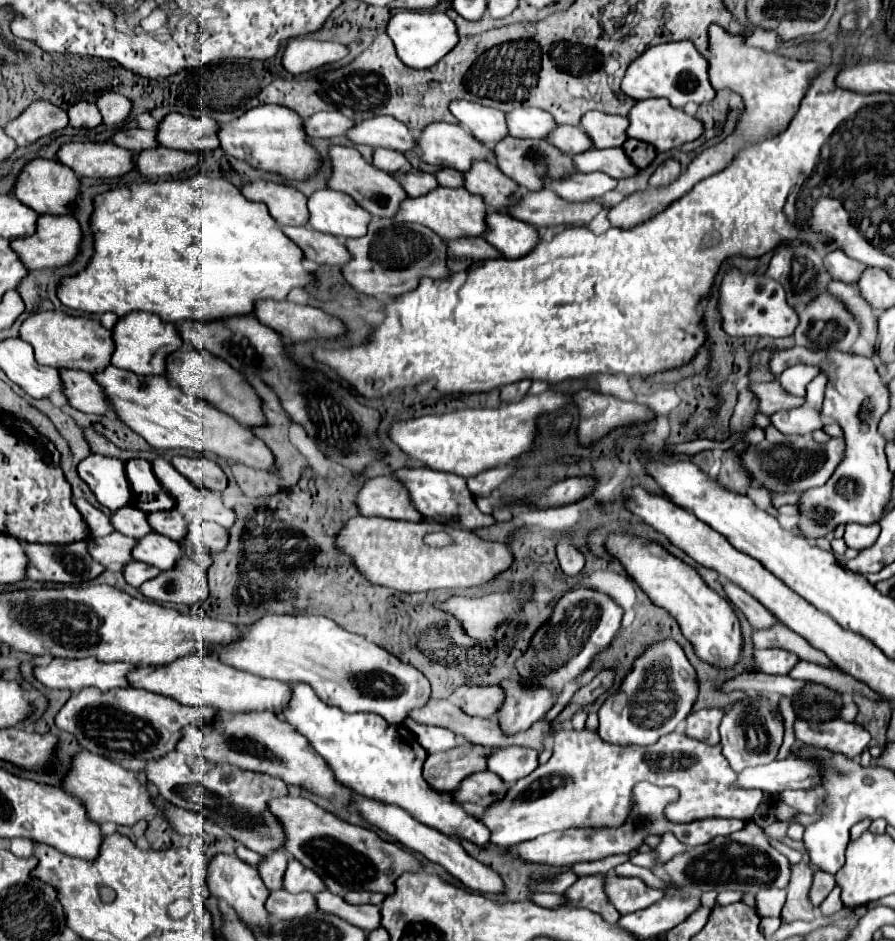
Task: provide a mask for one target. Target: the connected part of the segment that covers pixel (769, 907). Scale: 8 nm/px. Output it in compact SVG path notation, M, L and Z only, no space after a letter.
M763 887L757 893L757 905L755 911L759 917L779 917L781 907L786 902L787 892L785 889L775 887Z

